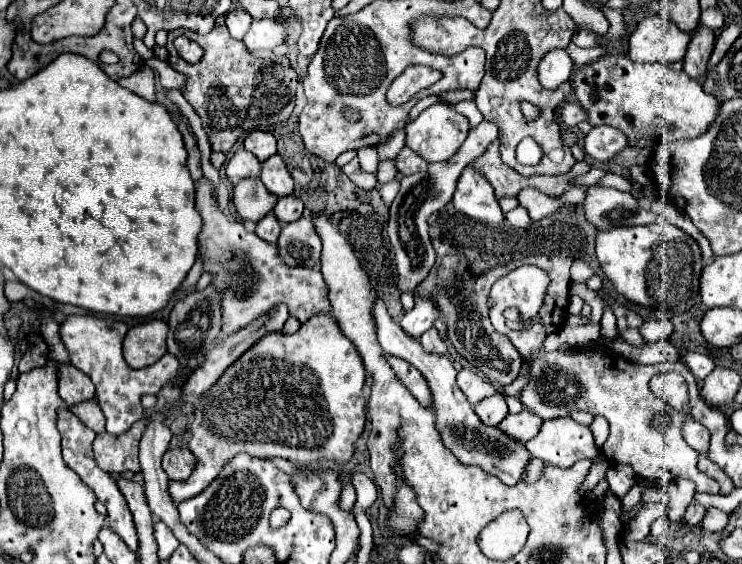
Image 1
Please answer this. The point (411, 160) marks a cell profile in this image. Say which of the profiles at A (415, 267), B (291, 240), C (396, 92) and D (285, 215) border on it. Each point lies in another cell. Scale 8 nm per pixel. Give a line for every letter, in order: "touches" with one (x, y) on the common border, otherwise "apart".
A: touches (415, 172)
B: apart
C: apart
D: apart

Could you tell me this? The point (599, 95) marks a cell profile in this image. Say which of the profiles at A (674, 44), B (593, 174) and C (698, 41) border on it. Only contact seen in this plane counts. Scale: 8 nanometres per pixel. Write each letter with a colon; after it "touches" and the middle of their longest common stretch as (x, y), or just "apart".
A: touches (646, 62)
B: apart
C: touches (689, 76)

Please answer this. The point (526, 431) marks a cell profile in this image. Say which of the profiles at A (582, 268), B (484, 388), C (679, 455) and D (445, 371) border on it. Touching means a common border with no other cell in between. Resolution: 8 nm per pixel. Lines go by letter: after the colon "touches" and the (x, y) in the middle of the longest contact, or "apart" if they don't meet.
A: apart
B: apart
C: touches (534, 412)
D: touches (511, 436)

